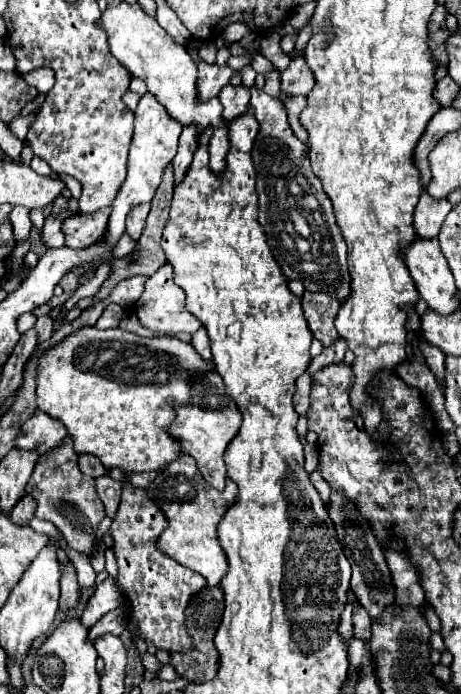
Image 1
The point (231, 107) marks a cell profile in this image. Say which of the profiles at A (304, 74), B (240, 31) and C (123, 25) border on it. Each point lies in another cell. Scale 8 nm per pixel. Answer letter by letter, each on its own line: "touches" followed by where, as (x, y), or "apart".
A: apart
B: apart
C: touches (222, 109)

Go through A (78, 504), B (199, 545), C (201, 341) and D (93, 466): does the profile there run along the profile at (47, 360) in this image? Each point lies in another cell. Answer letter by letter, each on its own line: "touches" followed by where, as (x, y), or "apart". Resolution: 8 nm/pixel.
A: touches (72, 446)
B: touches (167, 463)
C: touches (199, 354)
D: touches (97, 458)

